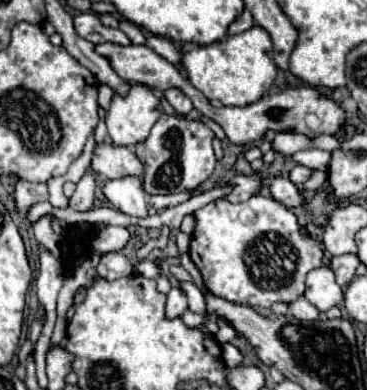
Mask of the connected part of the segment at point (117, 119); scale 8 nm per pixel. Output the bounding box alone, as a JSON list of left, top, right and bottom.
[106,85,160,147]

